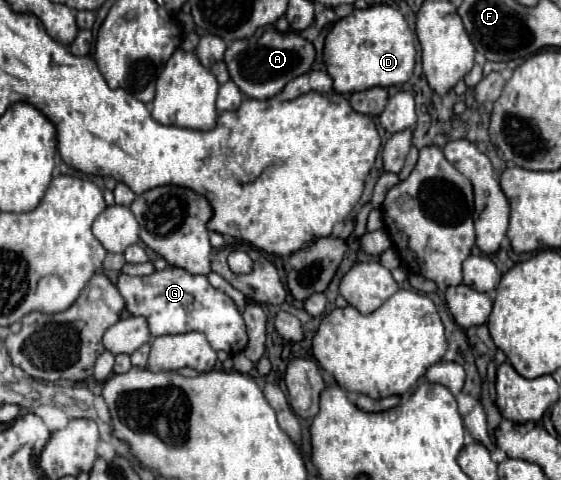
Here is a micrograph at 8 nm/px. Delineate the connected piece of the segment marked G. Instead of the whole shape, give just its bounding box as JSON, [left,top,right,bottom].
[117,266,247,354]

